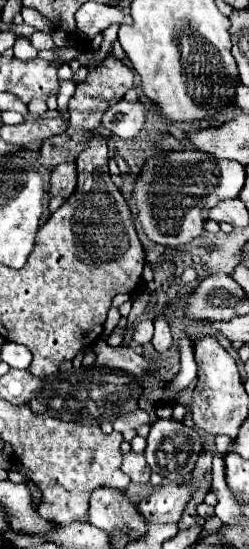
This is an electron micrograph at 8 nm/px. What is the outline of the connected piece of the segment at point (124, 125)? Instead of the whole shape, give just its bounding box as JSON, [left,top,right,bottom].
[101,101,145,139]

